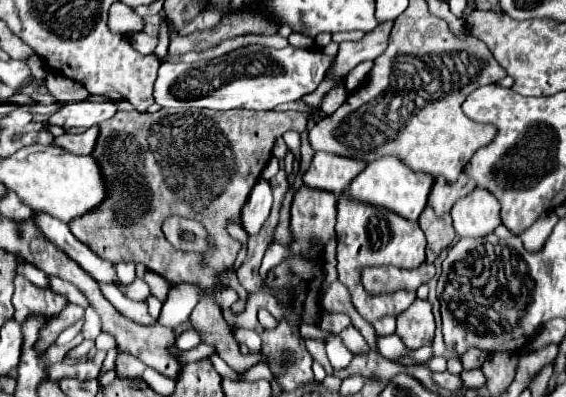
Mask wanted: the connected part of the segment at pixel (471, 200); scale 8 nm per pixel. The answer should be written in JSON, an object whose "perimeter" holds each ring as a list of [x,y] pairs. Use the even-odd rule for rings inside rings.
{"perimeter":[[[474,188],[452,208],[452,220],[458,236],[480,238],[490,234],[500,222],[500,202],[486,188]]]}

